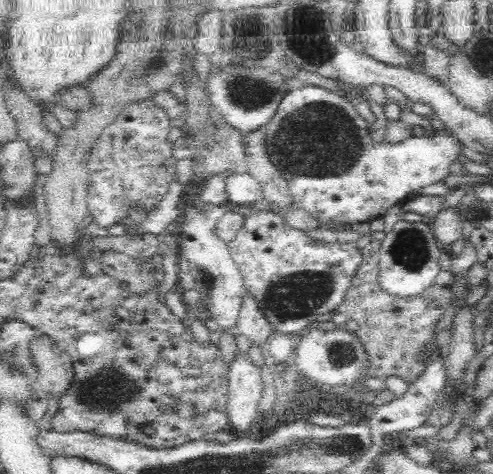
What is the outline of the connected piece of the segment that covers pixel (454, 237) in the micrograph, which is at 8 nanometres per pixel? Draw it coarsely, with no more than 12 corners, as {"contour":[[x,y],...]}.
{"contour":[[453,207],[429,225],[441,252],[449,252],[464,230]]}

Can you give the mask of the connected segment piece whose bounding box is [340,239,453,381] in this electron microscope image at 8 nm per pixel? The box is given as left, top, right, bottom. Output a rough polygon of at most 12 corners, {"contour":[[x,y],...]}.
{"contour":[[381,242],[340,310],[358,321],[368,376],[414,380],[453,300],[452,284],[394,299],[376,283]]}

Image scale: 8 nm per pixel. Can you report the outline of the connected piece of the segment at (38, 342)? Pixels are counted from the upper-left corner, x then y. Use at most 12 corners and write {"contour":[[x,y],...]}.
{"contour":[[50,337],[32,345],[38,387],[59,400],[74,388],[70,357]]}

